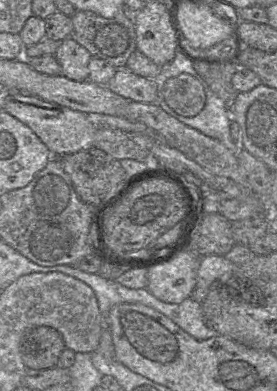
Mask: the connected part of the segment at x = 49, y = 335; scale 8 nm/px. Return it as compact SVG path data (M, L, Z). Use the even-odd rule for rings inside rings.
M39 326L25 333L21 343L21 356L28 369L50 369L58 366L65 349L62 335L54 328Z

